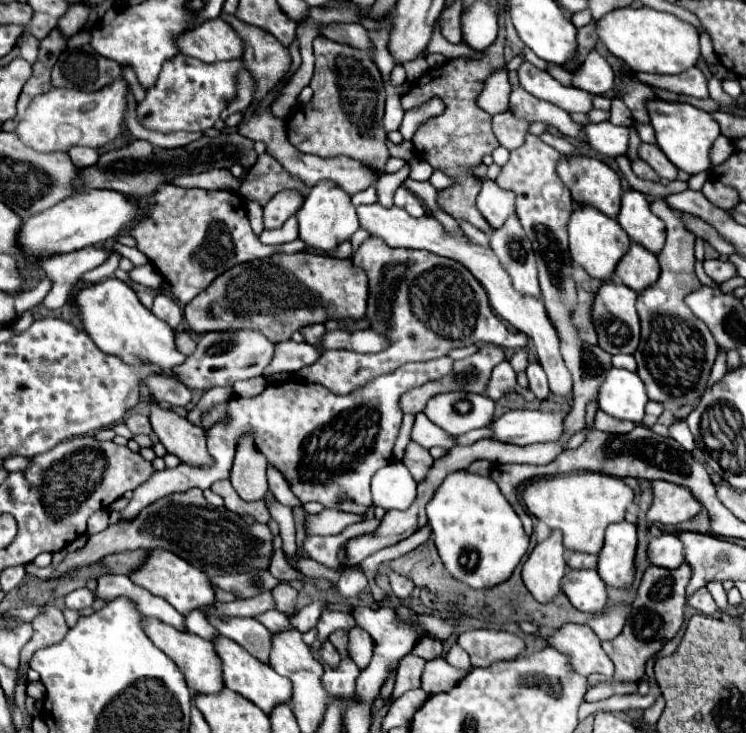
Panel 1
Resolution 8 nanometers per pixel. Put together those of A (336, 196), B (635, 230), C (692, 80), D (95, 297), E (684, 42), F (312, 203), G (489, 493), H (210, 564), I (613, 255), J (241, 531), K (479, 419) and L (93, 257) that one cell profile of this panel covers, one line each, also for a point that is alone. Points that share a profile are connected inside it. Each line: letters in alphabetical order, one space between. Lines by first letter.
A F
B
C
D
E
G
H J
I
K
L

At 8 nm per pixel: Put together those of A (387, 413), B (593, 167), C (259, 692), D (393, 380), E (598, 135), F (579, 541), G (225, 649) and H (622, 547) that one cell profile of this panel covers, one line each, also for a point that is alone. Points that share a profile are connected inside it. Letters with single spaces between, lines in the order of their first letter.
A D
B
C G
E
F
H

